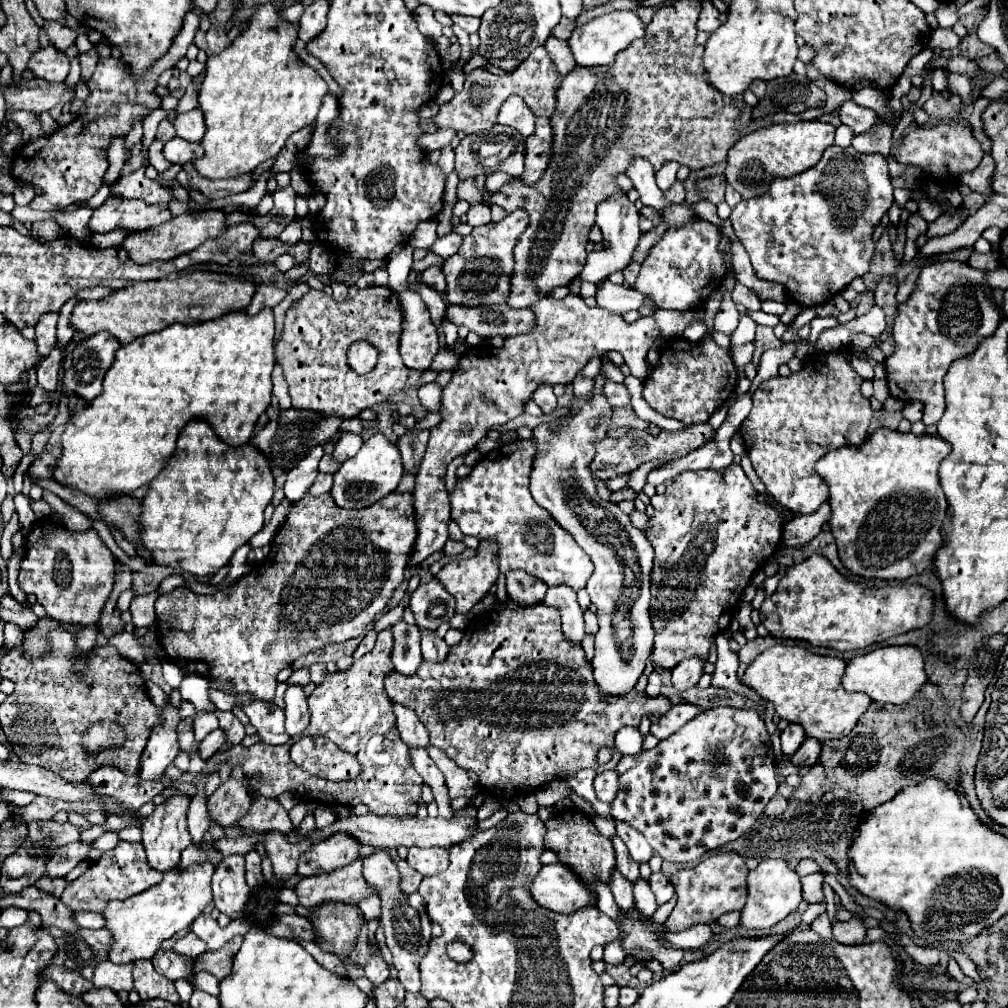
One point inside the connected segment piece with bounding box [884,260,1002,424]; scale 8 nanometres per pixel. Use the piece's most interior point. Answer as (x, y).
(950, 310)

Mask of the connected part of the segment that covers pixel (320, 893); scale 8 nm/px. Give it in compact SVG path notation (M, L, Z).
M356 860L328 874L302 878L294 890L298 896L298 904L306 908L314 908L322 902L332 900L358 904L362 898L376 894L376 890L370 888L362 878L362 860Z

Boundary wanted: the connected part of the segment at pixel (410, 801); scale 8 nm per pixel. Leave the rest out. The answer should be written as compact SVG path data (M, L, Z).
M384 630L378 634L376 646L370 654L356 660L346 672L328 674L326 680L310 694L310 724L306 736L326 736L340 750L356 754L362 762L362 774L350 782L326 782L316 780L318 790L310 794L296 794L302 802L318 802L324 806L356 806L366 804L372 814L378 816L416 816L422 778L414 772L408 746L396 732L396 716L392 702L384 692L384 676L394 672L390 660L392 634Z

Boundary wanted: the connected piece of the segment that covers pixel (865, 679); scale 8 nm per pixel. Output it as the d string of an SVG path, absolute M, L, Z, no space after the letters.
M884 646L862 656L848 660L842 686L846 692L862 692L880 704L902 704L914 698L914 694L926 684L924 660L914 646Z

